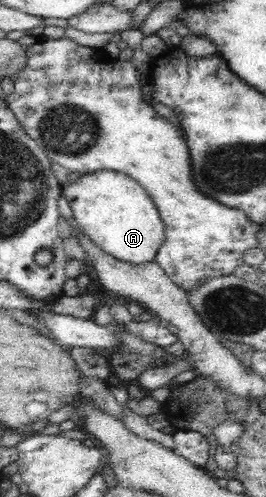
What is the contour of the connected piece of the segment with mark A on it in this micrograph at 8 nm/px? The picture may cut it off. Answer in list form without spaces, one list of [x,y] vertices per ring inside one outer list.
[[[102,170],[84,174],[74,182],[67,182],[62,188],[64,192],[61,192],[61,195],[64,195],[64,199],[70,204],[77,224],[95,246],[122,263],[140,265],[155,261],[165,239],[165,226],[152,197],[148,196],[139,182],[122,173]]]

